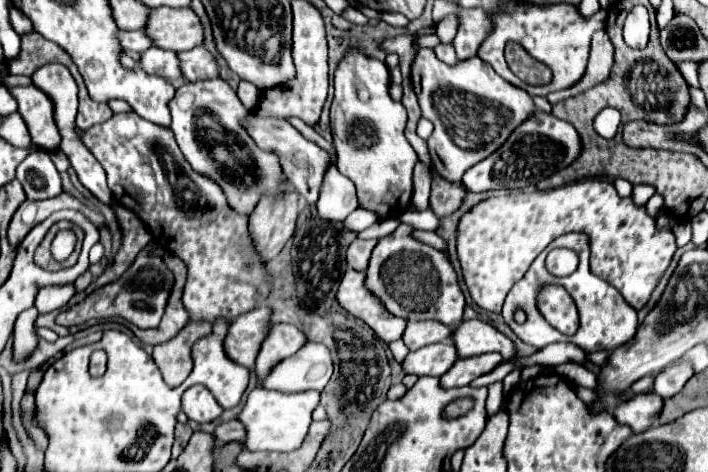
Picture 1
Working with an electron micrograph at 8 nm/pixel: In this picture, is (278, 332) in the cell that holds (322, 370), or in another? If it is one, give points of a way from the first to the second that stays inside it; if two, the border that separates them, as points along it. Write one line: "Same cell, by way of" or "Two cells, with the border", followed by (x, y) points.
Two cells, with the border (263, 385), (265, 377), (269, 376), (269, 373), (279, 364), (279, 361), (293, 356), (309, 341)

